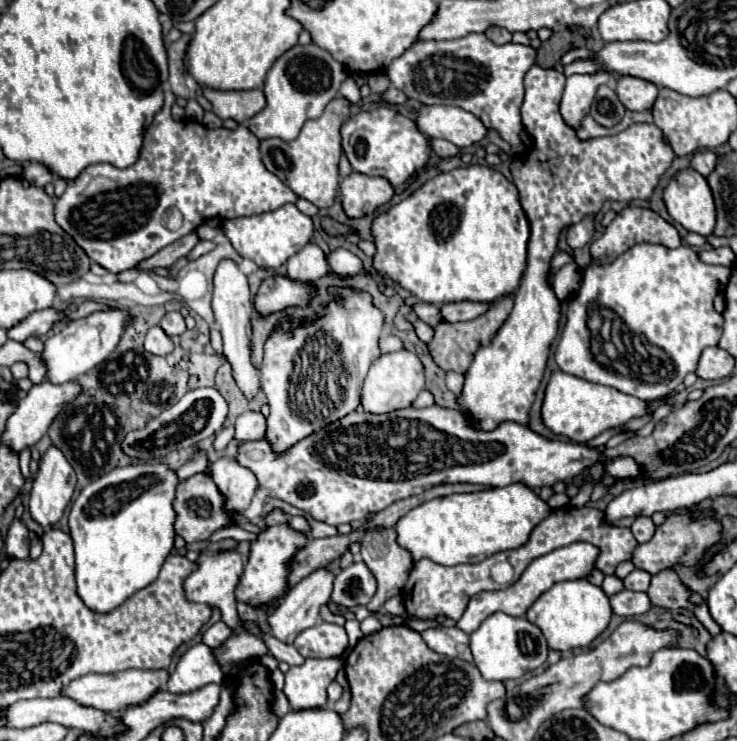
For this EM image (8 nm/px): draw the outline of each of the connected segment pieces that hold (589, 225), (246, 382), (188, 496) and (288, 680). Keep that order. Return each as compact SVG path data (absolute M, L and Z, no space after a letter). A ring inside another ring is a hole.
M587 216L579 222L579 228L569 228L567 232L567 244L577 250L583 248L593 236L593 216Z
M229 258L221 260L215 270L215 278L213 278L213 314L215 314L215 320L223 334L223 346L225 346L223 354L227 356L227 360L233 368L233 376L247 398L253 398L259 390L259 372L249 364L251 310L253 310L253 306L251 306L251 292L249 292L247 276L239 270L239 266L233 260L229 260Z
M207 472L195 474L195 476L183 480L177 486L177 496L175 496L173 506L175 506L175 512L177 512L175 532L181 538L185 538L187 544L209 540L215 530L233 526L233 522L235 522L235 514L225 510L225 496L219 492L219 488L215 486L215 482L211 480L211 476Z
M339 658L327 660L305 660L301 666L291 666L285 674L285 688L293 710L317 708L327 704L325 688L333 682L337 670L341 668Z

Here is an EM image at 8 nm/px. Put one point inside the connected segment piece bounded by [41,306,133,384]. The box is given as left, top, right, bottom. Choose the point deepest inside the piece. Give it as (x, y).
(80, 345)

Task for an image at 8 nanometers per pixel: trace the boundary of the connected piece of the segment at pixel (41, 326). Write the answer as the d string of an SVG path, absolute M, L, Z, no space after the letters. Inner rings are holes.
M53 308L33 312L33 314L27 316L25 320L21 320L19 324L11 326L11 328L7 330L7 338L17 340L17 342L25 342L25 340L31 338L31 336L43 338L59 320L65 320L65 318L63 318L61 312L57 312L57 310L53 310Z

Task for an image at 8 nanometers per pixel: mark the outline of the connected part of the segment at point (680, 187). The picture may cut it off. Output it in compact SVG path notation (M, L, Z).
M693 168L677 172L663 188L669 216L685 230L709 236L715 228L715 204L707 180Z

